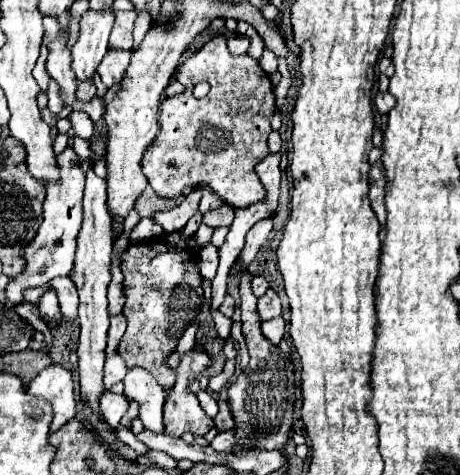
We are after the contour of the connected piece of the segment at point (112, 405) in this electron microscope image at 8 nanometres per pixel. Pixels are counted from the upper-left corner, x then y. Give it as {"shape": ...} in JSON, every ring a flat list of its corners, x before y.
{"shape":[[104,392,104,394,100,396,100,412,102,412,104,420,106,420,112,428,118,426,118,422,120,422,120,418,122,418,122,414,126,412,126,408,128,408,128,398,122,396,122,394]]}

